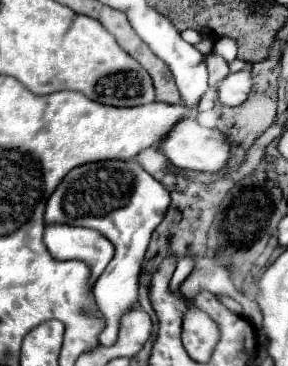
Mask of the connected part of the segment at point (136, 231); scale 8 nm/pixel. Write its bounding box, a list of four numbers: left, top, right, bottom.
[47,159,171,345]

